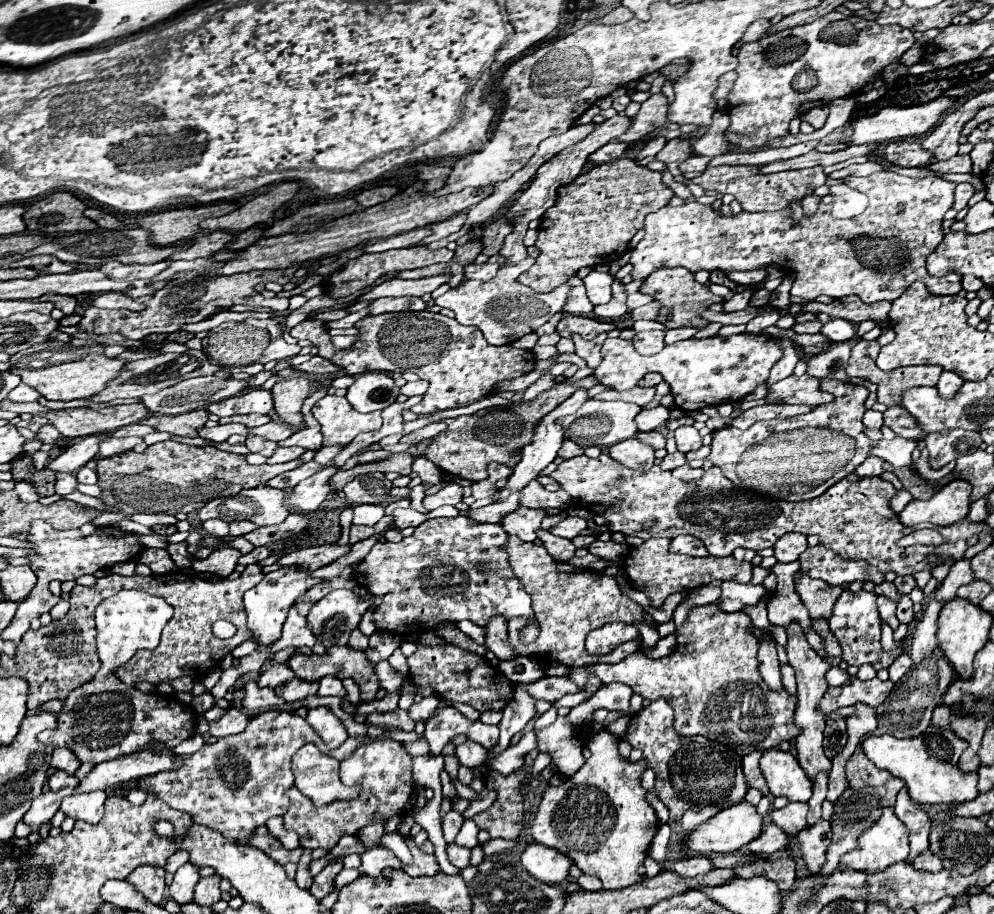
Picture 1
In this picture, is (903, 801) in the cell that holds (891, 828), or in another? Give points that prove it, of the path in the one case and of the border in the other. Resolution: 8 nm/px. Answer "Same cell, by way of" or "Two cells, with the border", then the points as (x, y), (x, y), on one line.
Two cells, with the border (893, 807), (893, 811), (896, 813), (896, 816), (900, 819), (900, 822), (904, 824), (904, 826), (908, 829), (909, 854), (905, 861)

